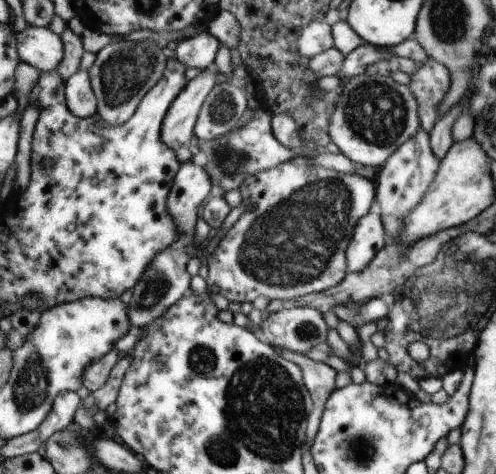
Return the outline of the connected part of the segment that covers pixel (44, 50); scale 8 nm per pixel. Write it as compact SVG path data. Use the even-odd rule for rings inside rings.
M26 25L20 34L20 58L41 72L56 69L62 60L62 42L48 27Z

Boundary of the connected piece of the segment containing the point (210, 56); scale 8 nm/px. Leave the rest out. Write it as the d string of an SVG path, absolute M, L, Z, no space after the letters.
M207 30L178 42L175 52L184 66L201 71L214 63L218 48L219 40Z

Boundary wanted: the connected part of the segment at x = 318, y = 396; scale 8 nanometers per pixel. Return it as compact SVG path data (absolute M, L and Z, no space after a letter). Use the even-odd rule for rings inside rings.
M288 350L278 351L284 358L297 363L303 370L304 382L307 384L308 390L311 392L314 400L315 408L311 410L311 417L308 420L308 444L314 442L314 436L318 434L320 420L325 409L325 404L330 393L336 389L335 381L338 372L330 365L312 360L303 354L288 352Z

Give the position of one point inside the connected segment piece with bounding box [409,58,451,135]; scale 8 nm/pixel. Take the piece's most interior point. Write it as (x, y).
(430, 84)

